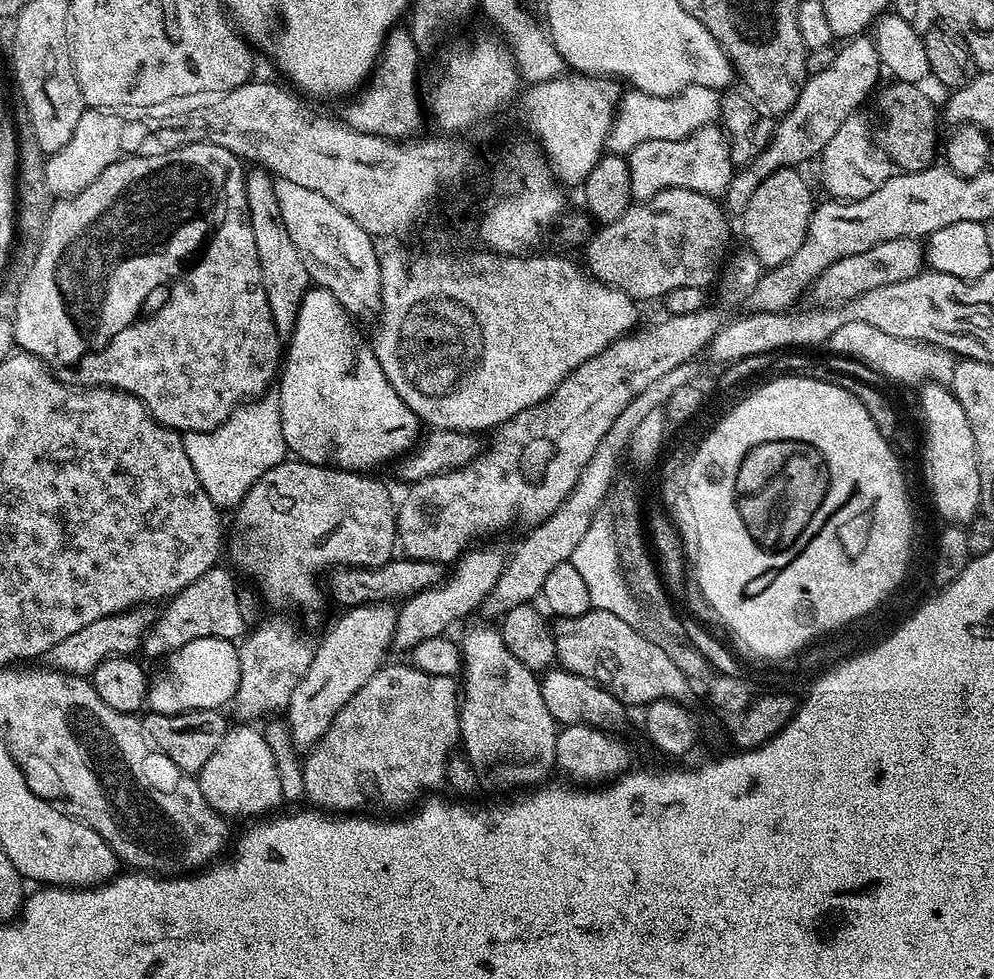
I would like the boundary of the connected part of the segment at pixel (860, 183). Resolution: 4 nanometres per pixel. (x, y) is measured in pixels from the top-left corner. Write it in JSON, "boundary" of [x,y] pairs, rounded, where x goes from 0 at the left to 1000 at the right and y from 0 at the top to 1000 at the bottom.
{"boundary":[[[864,112],[851,121],[851,125],[848,125],[823,160],[829,192],[838,204],[871,202],[871,198],[879,198],[879,194],[883,194],[883,190],[887,190],[887,186],[891,186],[899,178],[897,164],[883,150],[879,142],[879,131],[873,128],[873,123],[868,116],[869,114]]]}

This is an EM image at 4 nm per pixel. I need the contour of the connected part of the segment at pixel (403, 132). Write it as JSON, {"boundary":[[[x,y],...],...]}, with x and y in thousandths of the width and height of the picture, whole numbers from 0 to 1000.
{"boundary":[[[399,27],[390,34],[386,52],[365,90],[349,103],[345,126],[357,135],[389,139],[391,143],[409,144],[418,140],[429,123],[429,110],[425,105],[425,90],[419,87],[419,73],[423,69],[424,50],[416,43],[409,28]]]}

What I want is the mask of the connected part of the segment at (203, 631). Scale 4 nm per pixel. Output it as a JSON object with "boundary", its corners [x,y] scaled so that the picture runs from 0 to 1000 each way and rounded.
{"boundary":[[[224,578],[207,582],[203,590],[195,590],[191,599],[187,599],[172,610],[164,621],[145,652],[144,669],[166,672],[197,652],[223,652],[237,656],[252,641],[249,625],[245,622],[245,609],[241,606],[241,597]]]}

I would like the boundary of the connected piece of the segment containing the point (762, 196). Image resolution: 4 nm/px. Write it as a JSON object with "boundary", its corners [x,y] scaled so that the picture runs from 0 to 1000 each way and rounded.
{"boundary":[[[788,171],[775,178],[763,190],[763,194],[759,194],[755,206],[747,215],[752,252],[764,264],[770,275],[782,274],[784,270],[797,266],[799,259],[803,259],[803,251],[807,251],[811,243],[819,203],[812,186],[803,177],[800,171]]]}

